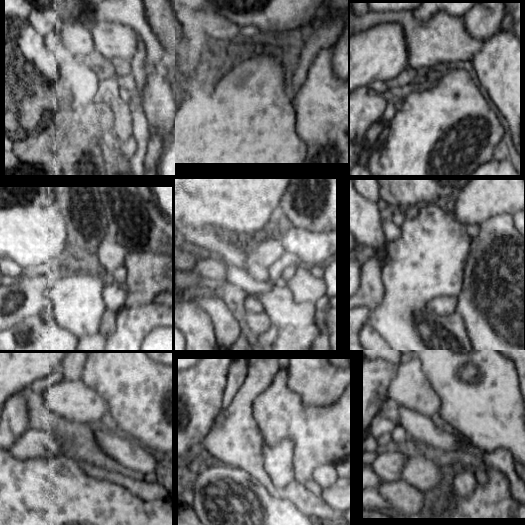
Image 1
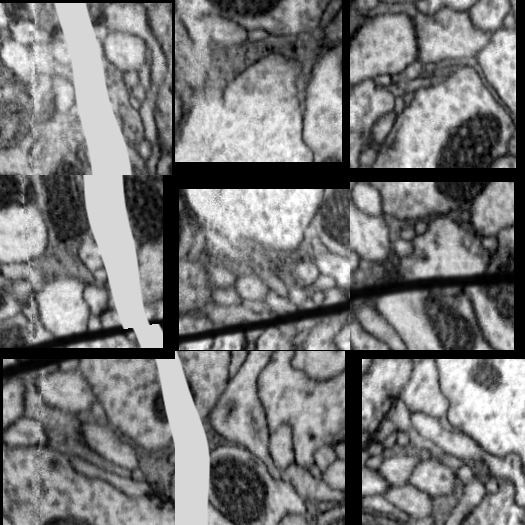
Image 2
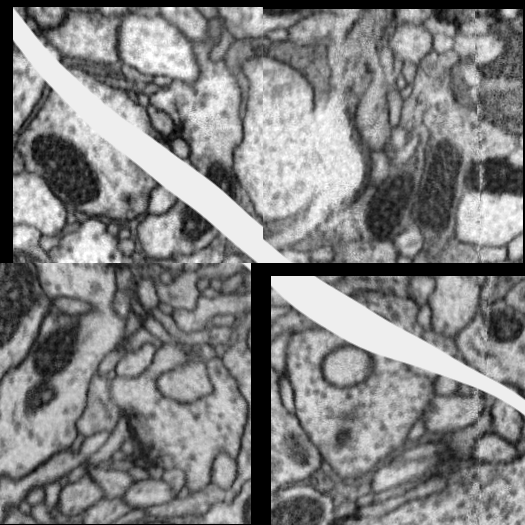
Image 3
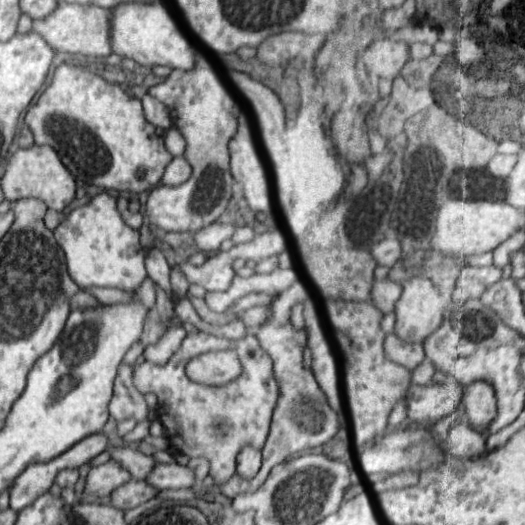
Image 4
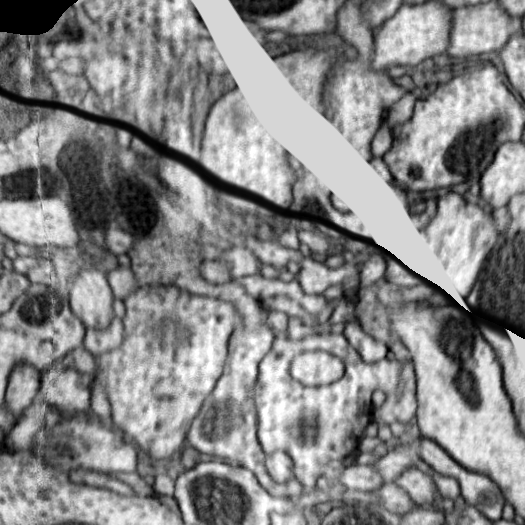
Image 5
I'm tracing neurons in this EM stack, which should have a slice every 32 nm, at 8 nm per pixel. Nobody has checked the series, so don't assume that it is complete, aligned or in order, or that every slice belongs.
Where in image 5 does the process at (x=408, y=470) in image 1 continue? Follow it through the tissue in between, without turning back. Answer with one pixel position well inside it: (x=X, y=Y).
(x=421, y=488)

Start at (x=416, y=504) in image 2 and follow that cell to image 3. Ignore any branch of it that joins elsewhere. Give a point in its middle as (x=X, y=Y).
(x=102, y=514)

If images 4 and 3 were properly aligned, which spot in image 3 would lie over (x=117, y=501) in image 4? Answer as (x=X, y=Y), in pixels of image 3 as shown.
(x=85, y=519)

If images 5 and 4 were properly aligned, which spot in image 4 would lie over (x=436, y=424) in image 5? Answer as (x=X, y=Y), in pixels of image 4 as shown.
(x=86, y=421)

